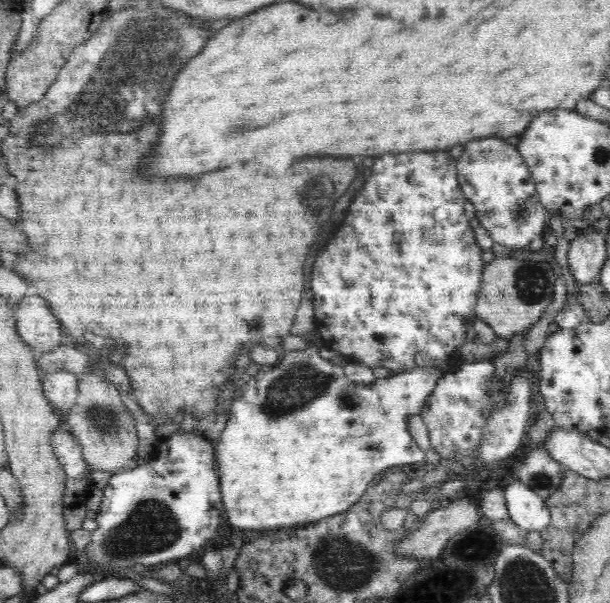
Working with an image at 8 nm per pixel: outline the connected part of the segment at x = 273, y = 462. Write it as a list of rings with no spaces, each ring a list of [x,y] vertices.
[[[319,344],[309,345],[304,350],[293,350],[281,352],[281,359],[272,371],[258,373],[254,379],[248,381],[244,387],[244,397],[234,401],[230,409],[227,425],[224,426],[220,437],[214,442],[214,453],[216,455],[217,474],[222,494],[223,511],[226,512],[228,523],[234,529],[248,531],[263,531],[266,529],[279,531],[284,527],[300,528],[315,521],[337,516],[339,513],[348,511],[360,498],[382,476],[382,472],[388,467],[398,465],[421,465],[425,461],[425,453],[414,443],[408,427],[408,417],[420,415],[424,409],[427,397],[434,392],[436,383],[446,374],[441,367],[418,367],[408,369],[402,373],[395,373],[387,379],[377,379],[368,386],[354,384],[346,377],[344,369],[330,363],[320,357]]]

